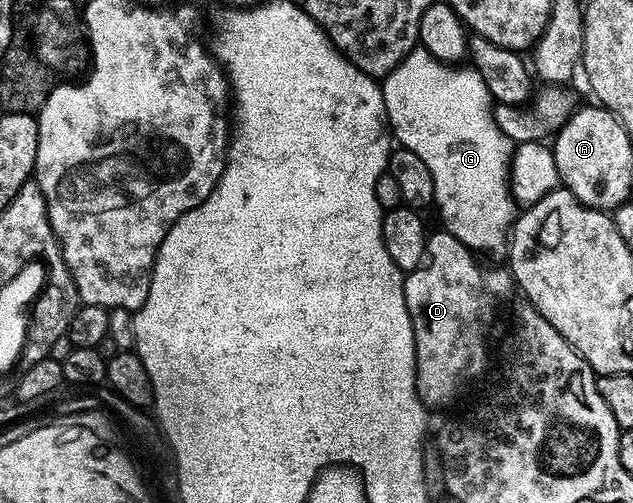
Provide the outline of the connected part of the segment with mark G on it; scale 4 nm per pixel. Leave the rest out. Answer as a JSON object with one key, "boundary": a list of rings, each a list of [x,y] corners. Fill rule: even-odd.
{"boundary":[[[416,46],[384,77],[380,87],[393,139],[401,147],[412,150],[428,166],[428,174],[432,174],[434,204],[446,223],[445,231],[475,253],[505,253],[516,219],[516,201],[510,188],[510,165],[516,144],[494,121],[492,97],[488,86],[484,86],[484,78],[473,67],[451,66],[436,59],[428,49]]]}

